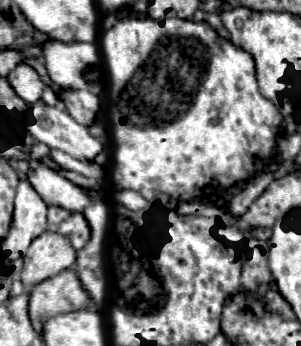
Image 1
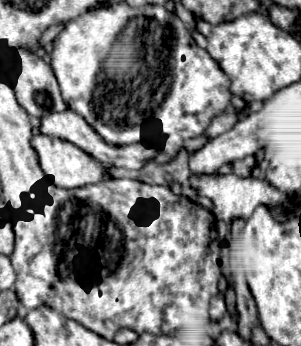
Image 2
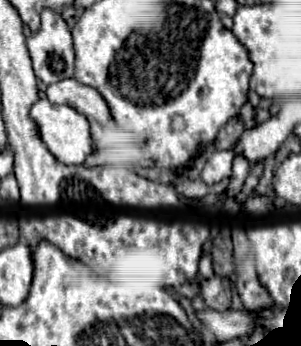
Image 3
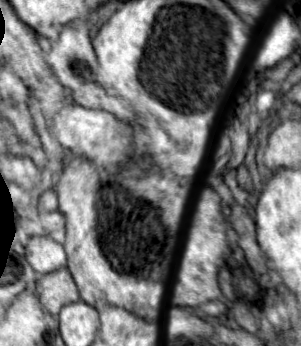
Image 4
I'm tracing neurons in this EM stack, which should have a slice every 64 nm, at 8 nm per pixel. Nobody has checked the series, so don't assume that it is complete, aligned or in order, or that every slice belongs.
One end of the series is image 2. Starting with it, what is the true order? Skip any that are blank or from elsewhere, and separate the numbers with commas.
2, 3, 4, 1

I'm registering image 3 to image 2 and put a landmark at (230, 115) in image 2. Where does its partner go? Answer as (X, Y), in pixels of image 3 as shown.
(243, 112)

